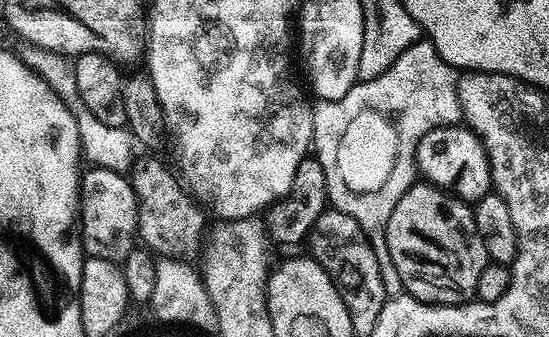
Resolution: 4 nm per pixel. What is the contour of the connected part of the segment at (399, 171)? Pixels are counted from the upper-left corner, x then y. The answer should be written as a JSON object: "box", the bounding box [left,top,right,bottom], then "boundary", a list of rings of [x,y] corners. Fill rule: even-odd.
{"box":[312,40,463,295],"boundary":[[[419,40],[412,44],[393,62],[380,76],[372,80],[357,81],[353,88],[340,100],[324,101],[319,99],[313,107],[314,140],[312,148],[314,157],[324,169],[326,181],[326,197],[329,205],[352,216],[360,228],[364,228],[364,236],[372,244],[372,252],[376,252],[376,260],[380,264],[380,276],[384,280],[387,295],[403,293],[400,272],[396,272],[396,264],[392,264],[392,256],[386,243],[386,229],[396,204],[400,204],[400,196],[408,192],[416,182],[416,148],[420,140],[428,132],[441,126],[456,126],[463,121],[462,109],[458,104],[459,75],[455,67],[450,66],[436,52],[436,48],[428,40]],[[402,66],[414,66],[414,82],[410,78],[402,78]]]}

